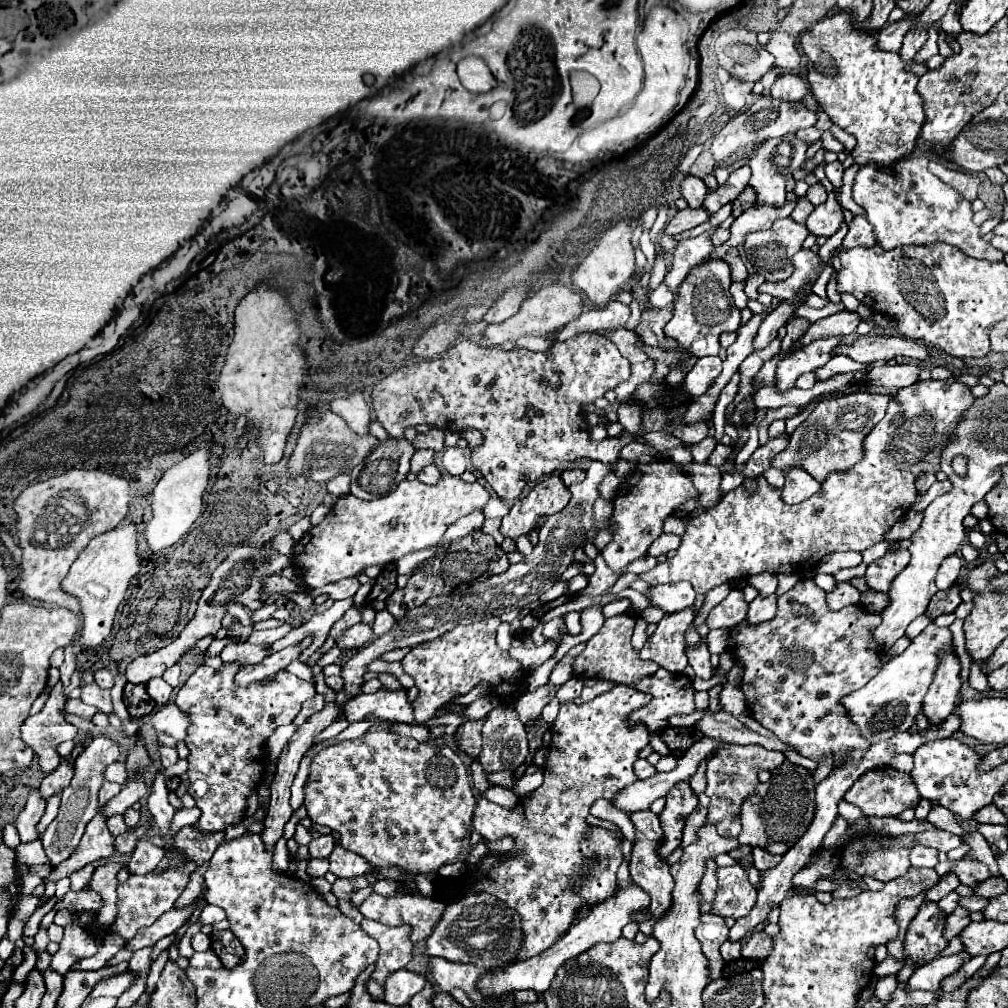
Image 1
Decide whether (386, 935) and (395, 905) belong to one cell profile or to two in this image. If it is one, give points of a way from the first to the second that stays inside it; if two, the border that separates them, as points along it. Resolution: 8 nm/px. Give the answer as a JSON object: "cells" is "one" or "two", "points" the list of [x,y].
{"cells":"two","points":[[364,919],[378,921],[382,924],[387,924],[388,926],[399,926],[400,924],[406,923],[407,925],[411,926],[410,939],[414,943]]}

